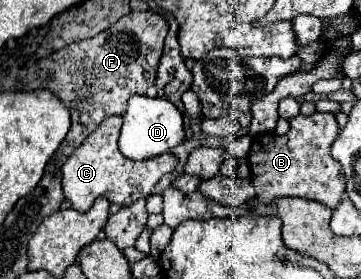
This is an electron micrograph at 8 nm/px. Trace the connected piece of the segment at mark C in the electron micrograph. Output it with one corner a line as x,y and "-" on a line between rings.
112,115
106,117
98,129
84,139
84,143
66,159
62,165
62,193
70,201
72,209
86,213
96,197
106,197
110,203
128,207
134,201
148,197
162,175
170,173
178,159
172,153
164,153
160,157
148,159
148,161
128,161
126,157
120,157
120,151
116,149
116,141
120,137
120,117

